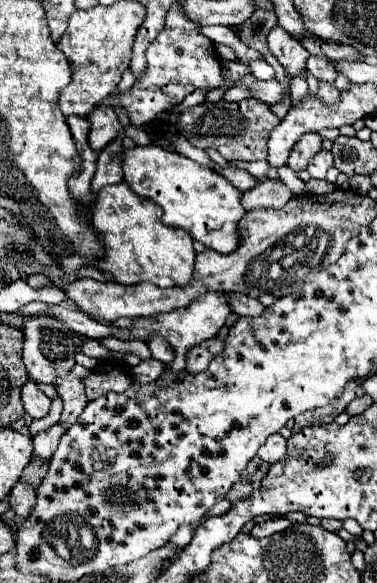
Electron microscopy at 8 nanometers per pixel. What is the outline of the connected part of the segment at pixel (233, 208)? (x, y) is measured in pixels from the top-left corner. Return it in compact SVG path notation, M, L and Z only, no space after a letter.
M146 145L146 147L134 147L134 149L124 149L124 181L132 187L134 193L138 193L140 197L152 199L156 201L162 209L164 209L164 223L170 227L180 227L186 229L196 241L204 243L206 247L218 251L218 253L232 253L234 247L238 247L240 243L240 233L238 233L238 223L242 219L242 215L246 213L242 207L242 193L230 183L226 181L222 175L214 173L212 169L180 155L168 149L162 149L158 145Z

